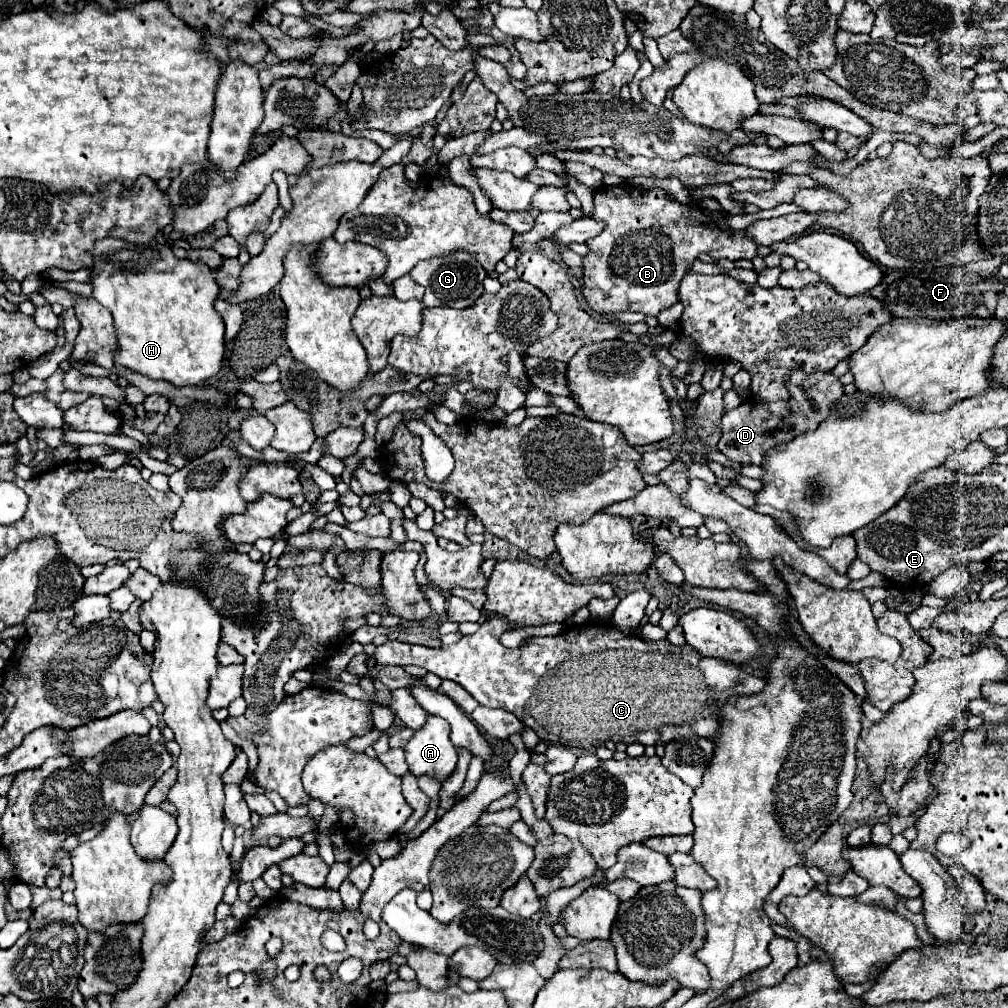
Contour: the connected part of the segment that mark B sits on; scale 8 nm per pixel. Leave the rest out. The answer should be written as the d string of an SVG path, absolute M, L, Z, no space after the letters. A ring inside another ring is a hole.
M633 184L603 186L595 192L595 208L591 218L605 220L607 228L587 242L589 252L583 258L581 294L587 306L599 314L631 310L647 316L659 316L661 310L679 302L679 296L677 296L679 282L683 280L687 268L701 252L715 258L729 258L729 260L739 260L739 258L751 260L753 256L757 256L757 244L751 238L747 238L745 232L733 232L725 224L725 220L713 218L697 206L669 200L665 196L665 190L661 188L643 190Z

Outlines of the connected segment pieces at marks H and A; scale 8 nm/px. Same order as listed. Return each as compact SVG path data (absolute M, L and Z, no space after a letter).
M103 238L93 248L91 268L93 298L99 300L113 314L113 326L117 336L115 362L141 372L153 380L167 380L173 386L201 384L215 376L221 368L225 354L225 324L215 312L213 304L219 296L219 286L213 278L213 270L201 260L181 260L167 244L159 244L157 238L149 244L133 244L119 238Z
M431 716L423 730L413 734L405 754L413 776L429 776L439 782L445 782L455 772L459 758L449 738L449 724L437 716Z

